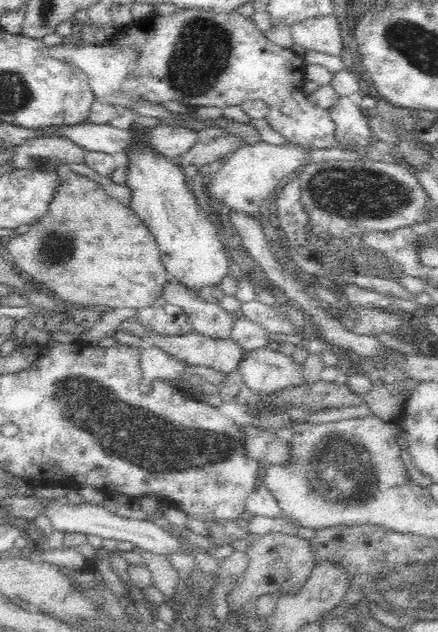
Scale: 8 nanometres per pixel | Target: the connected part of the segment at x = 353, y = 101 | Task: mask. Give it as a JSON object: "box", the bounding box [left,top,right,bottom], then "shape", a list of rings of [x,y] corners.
{"box":[329,97,374,151],"shape":[[[341,97],[329,115],[335,124],[335,141],[340,150],[353,151],[355,148],[369,149],[372,146],[374,129],[370,127],[366,112],[359,107],[357,98]]]}

